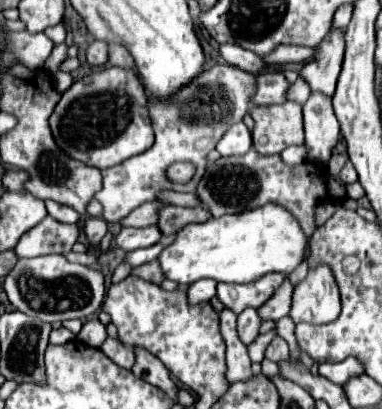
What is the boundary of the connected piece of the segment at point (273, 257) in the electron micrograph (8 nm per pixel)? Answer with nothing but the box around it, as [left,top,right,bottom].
[160,204,308,284]

